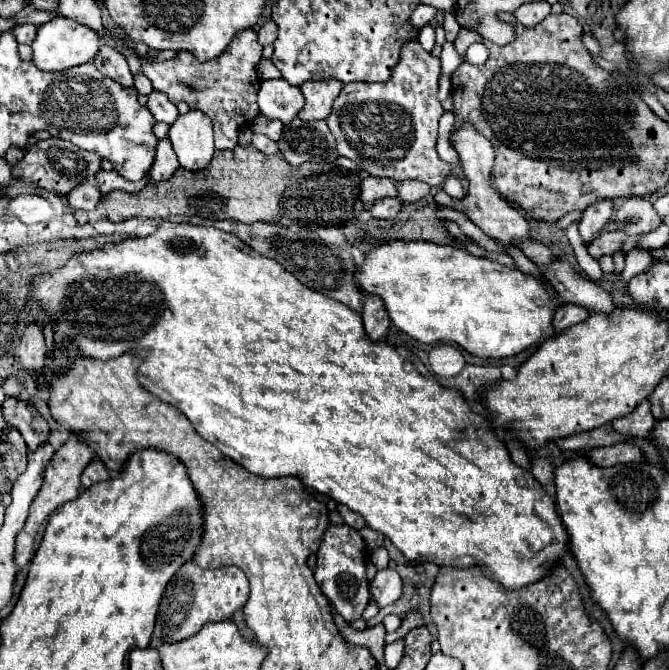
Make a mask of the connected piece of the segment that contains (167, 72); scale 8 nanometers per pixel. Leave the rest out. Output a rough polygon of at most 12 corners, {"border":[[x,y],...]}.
{"border":[[243,30],[209,62],[139,56],[153,88],[205,112],[215,148],[257,114],[263,46]]}

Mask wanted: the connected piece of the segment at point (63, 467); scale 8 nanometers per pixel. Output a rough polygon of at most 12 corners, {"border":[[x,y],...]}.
{"border":[[71,436],[45,468],[15,564],[33,558],[39,526],[79,496],[79,476],[95,456]]}

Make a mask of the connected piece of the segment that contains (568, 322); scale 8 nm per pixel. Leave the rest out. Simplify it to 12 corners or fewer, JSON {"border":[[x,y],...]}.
{"border":[[563,304],[553,316],[555,332],[583,322],[589,312],[577,304]]}

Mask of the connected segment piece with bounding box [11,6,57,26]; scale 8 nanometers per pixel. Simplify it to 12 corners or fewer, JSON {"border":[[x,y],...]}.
{"border":[[25,6],[11,20],[13,24],[33,22],[37,26],[49,22],[57,14],[41,12]]}

